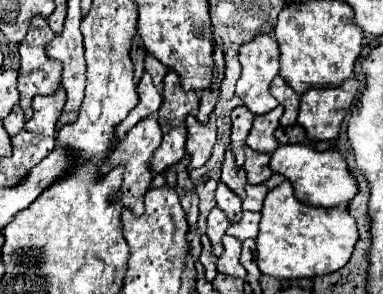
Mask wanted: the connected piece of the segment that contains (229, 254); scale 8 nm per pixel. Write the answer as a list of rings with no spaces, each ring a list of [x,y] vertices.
[[[224,236],[224,252],[218,258],[218,272],[226,274],[226,276],[234,276],[234,278],[246,278],[246,270],[240,264],[240,240],[234,240],[234,236]]]

